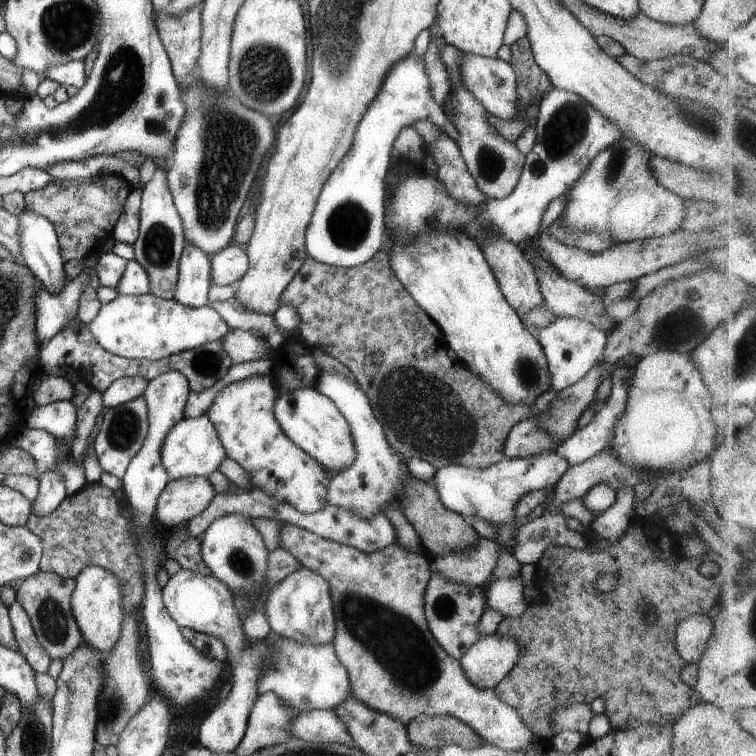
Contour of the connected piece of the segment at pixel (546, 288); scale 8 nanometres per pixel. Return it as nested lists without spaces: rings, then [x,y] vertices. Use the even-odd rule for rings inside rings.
[[[539,232],[533,237],[528,237],[519,245],[522,246],[525,253],[530,257],[530,265],[532,265],[535,277],[536,286],[542,297],[542,304],[545,306],[556,318],[557,317],[574,317],[575,319],[582,319],[590,321],[600,328],[605,334],[609,334],[615,327],[614,321],[609,321],[603,314],[605,303],[599,296],[591,294],[589,290],[579,286],[575,282],[564,278],[552,265],[551,262],[542,255],[538,244]]]

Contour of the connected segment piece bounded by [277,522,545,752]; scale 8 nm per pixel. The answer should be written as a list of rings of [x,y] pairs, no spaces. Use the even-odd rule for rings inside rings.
[[[285,522],[278,526],[277,547],[285,549],[286,552],[291,554],[303,567],[319,574],[322,578],[327,580],[330,587],[332,603],[334,604],[334,636],[331,644],[333,646],[337,661],[346,671],[348,677],[348,690],[350,691],[350,696],[355,701],[367,706],[367,709],[373,710],[374,712],[380,714],[385,714],[391,719],[399,720],[403,725],[409,723],[419,714],[425,714],[428,716],[448,715],[449,717],[463,722],[466,726],[469,726],[473,732],[477,734],[477,737],[481,740],[482,744],[492,745],[505,751],[527,751],[530,746],[533,747],[537,744],[537,742],[539,742],[539,740],[541,740],[541,742],[545,740],[545,738],[538,738],[536,733],[532,731],[532,729],[519,717],[518,712],[515,711],[513,707],[509,706],[509,704],[499,700],[492,689],[478,690],[469,684],[469,682],[464,678],[462,669],[458,664],[458,660],[454,660],[448,653],[445,653],[443,648],[441,648],[441,646],[435,641],[435,638],[433,638],[433,636],[429,633],[424,618],[422,600],[424,596],[424,589],[426,588],[430,578],[430,569],[428,568],[429,559],[425,553],[407,552],[405,548],[395,542],[388,545],[386,548],[379,548],[379,550],[374,551],[373,553],[361,553],[355,548],[320,538],[319,536],[316,536],[315,533],[311,533],[303,528]]]

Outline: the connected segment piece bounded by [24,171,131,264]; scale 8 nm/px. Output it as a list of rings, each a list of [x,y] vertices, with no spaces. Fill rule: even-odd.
[[[97,171],[93,177],[83,180],[52,179],[43,189],[24,193],[24,210],[51,222],[60,245],[60,260],[64,264],[71,259],[87,258],[112,237],[114,225],[123,211],[130,190],[130,185],[116,172]]]

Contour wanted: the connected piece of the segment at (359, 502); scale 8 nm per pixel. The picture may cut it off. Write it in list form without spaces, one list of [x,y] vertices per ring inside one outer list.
[[[319,370],[312,388],[325,396],[339,410],[347,422],[355,459],[353,463],[328,480],[324,502],[348,509],[360,518],[368,519],[376,513],[382,513],[381,506],[396,504],[396,494],[400,489],[400,482],[407,471],[405,459],[395,453],[386,442],[383,430],[375,419],[369,400],[355,380],[343,372],[323,372]]]

